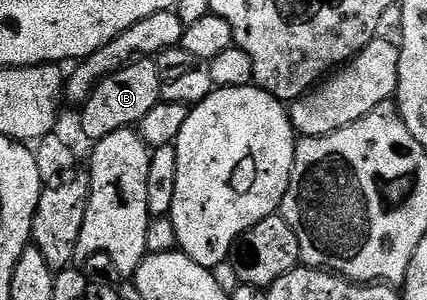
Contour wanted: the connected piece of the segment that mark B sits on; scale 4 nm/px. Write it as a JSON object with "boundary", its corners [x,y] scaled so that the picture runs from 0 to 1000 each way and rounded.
{"boundary":[[[328,190],[307,210],[293,210],[288,223],[244,253],[225,293],[215,300],[215,320],[192,350],[197,370],[187,383],[187,423],[208,470],[246,463],[258,443],[276,443],[297,423],[316,427],[361,363],[361,350],[377,340],[375,280],[379,267],[363,207],[347,190]]]}

